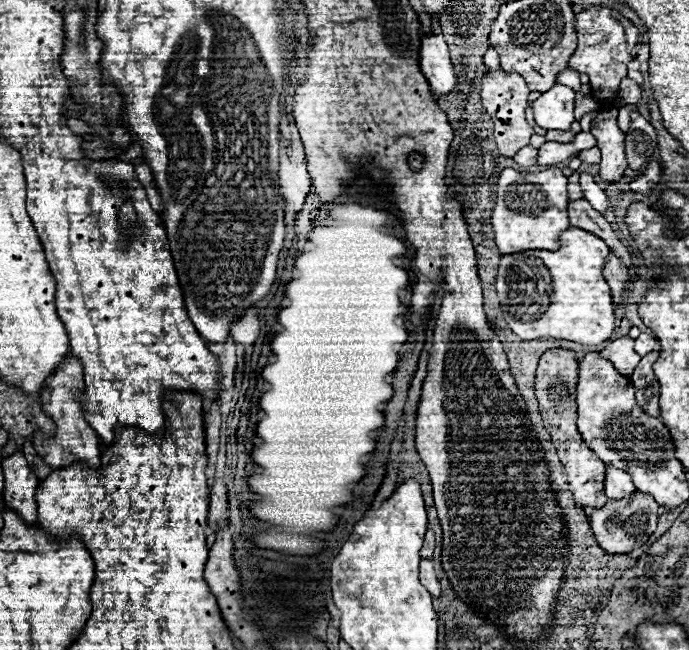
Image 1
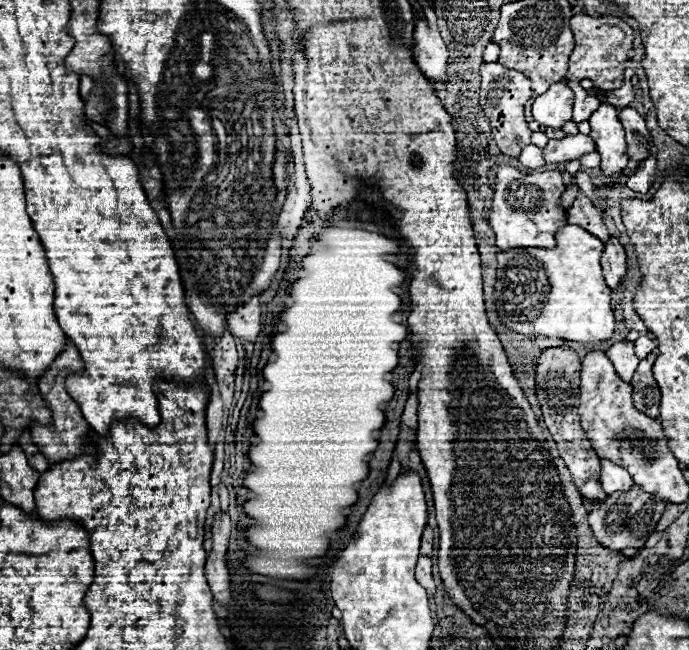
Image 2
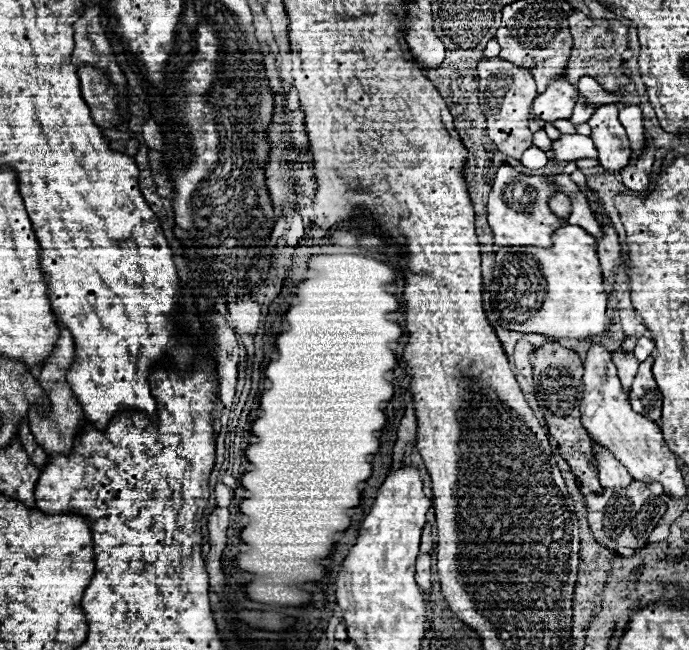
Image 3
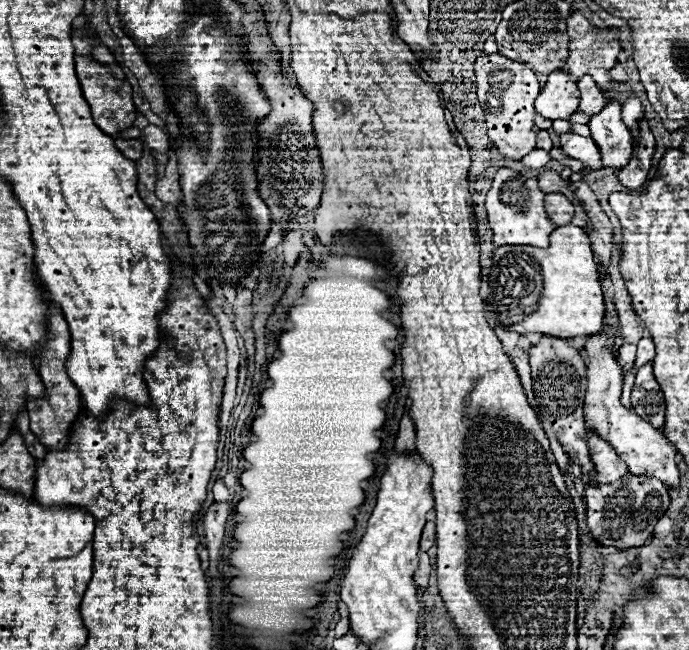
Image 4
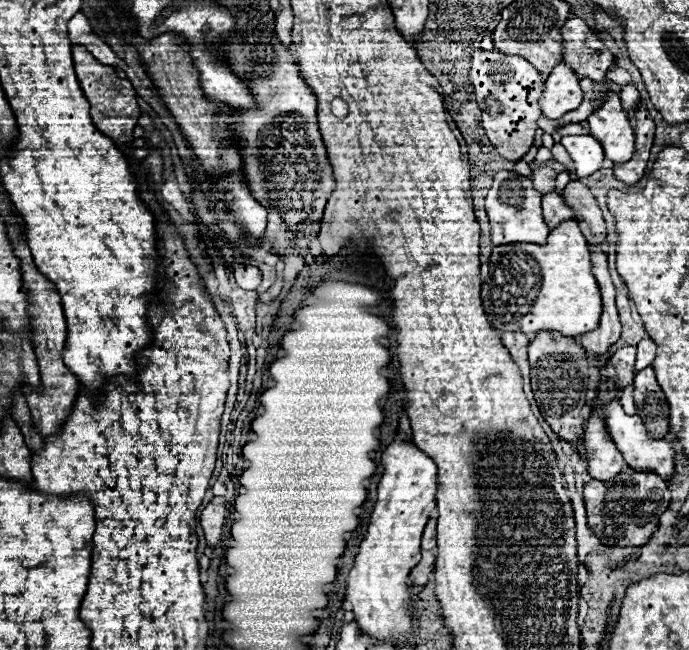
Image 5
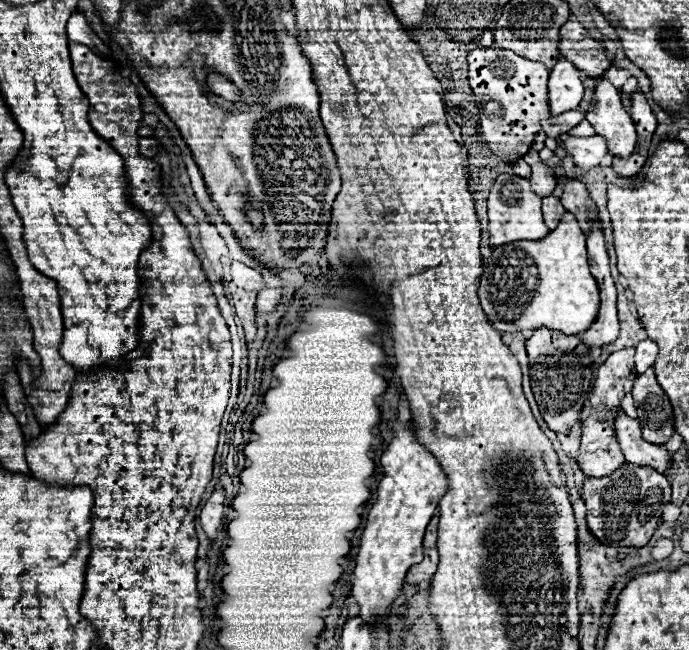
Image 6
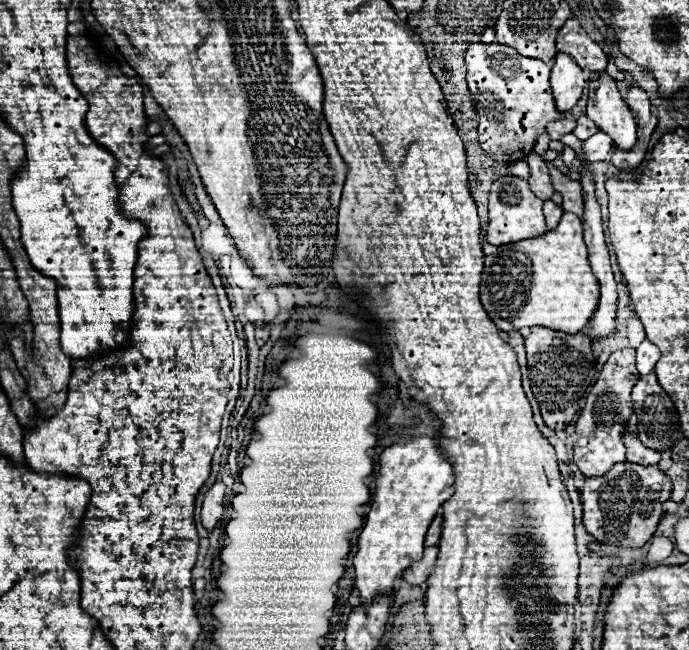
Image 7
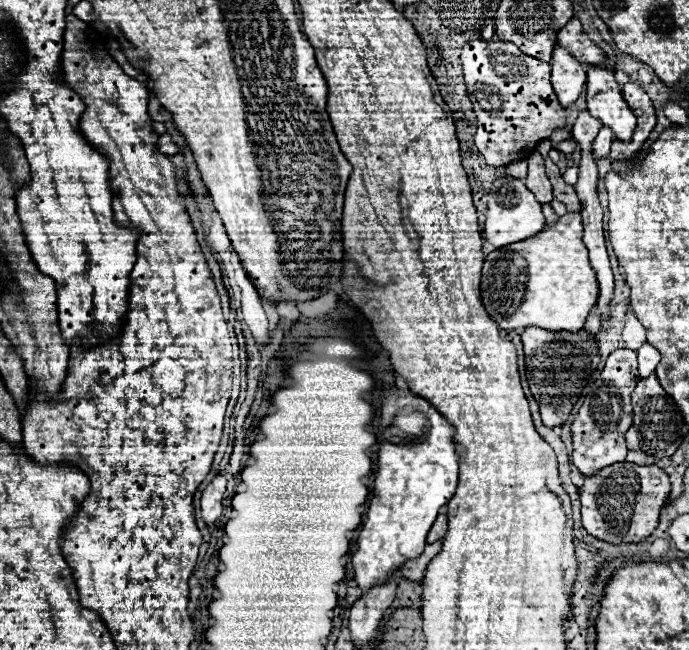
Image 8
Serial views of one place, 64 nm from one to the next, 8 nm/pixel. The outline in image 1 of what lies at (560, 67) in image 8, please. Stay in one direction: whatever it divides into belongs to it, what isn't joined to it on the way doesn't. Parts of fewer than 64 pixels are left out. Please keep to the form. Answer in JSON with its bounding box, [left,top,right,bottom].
[532,84,576,130]

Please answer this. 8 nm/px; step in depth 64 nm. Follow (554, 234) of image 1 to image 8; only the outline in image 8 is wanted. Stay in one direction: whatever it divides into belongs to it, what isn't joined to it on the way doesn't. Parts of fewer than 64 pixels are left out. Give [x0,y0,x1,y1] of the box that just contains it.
[484,176,546,248]

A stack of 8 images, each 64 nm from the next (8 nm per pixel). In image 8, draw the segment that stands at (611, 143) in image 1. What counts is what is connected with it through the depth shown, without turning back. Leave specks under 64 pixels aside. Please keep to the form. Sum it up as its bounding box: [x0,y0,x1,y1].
[588,68,636,142]

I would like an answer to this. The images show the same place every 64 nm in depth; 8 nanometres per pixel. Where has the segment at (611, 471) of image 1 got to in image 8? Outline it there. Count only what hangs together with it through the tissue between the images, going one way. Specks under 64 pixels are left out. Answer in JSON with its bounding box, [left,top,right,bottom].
[572,350,640,476]

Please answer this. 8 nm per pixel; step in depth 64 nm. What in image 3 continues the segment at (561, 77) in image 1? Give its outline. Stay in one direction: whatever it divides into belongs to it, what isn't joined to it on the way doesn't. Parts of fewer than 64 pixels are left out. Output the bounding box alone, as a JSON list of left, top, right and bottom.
[569,96,594,125]

